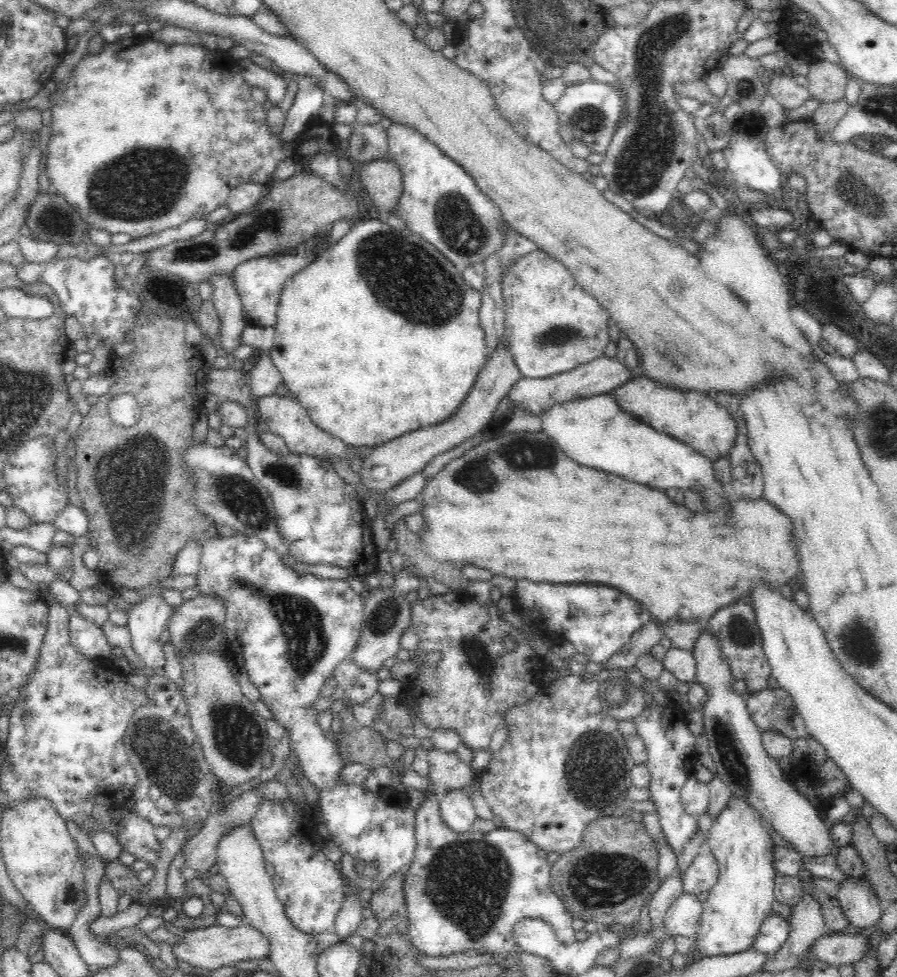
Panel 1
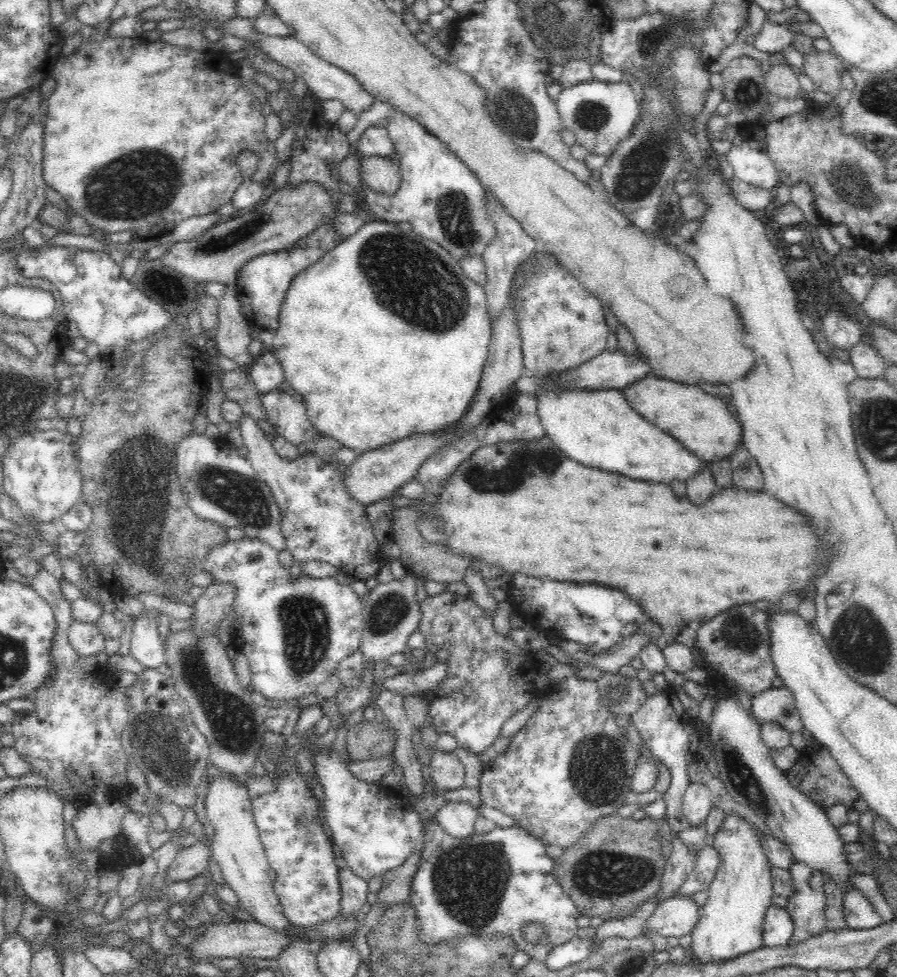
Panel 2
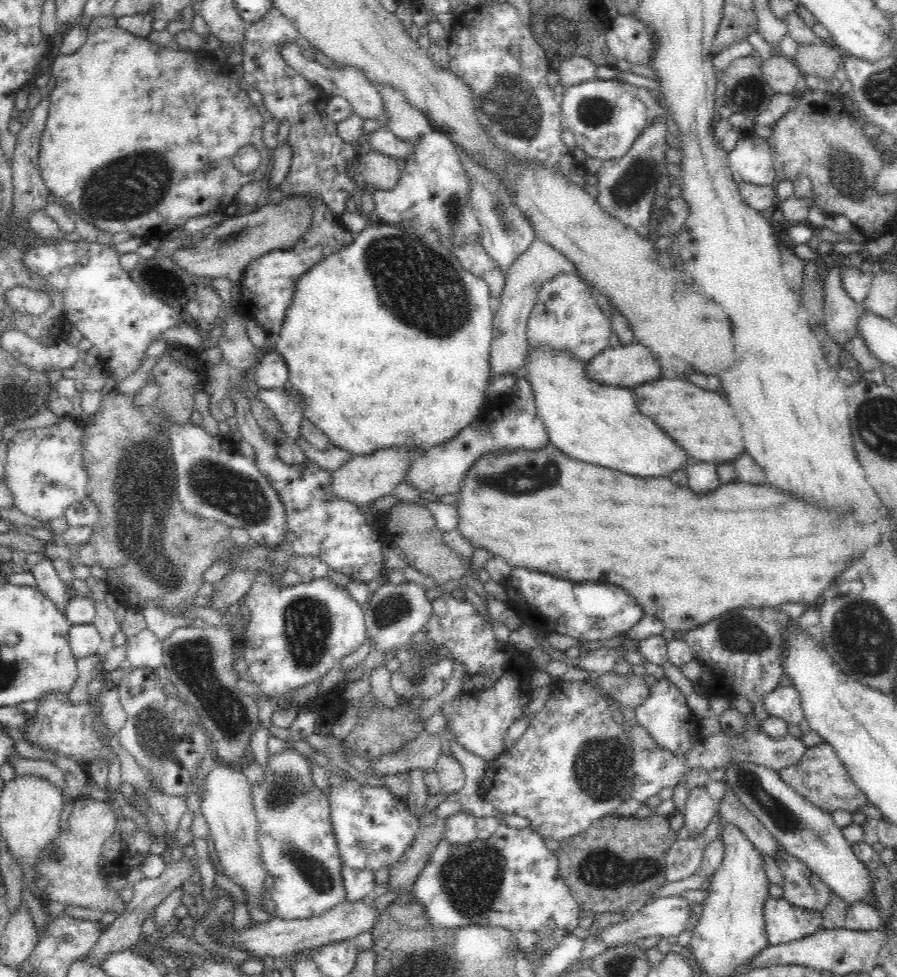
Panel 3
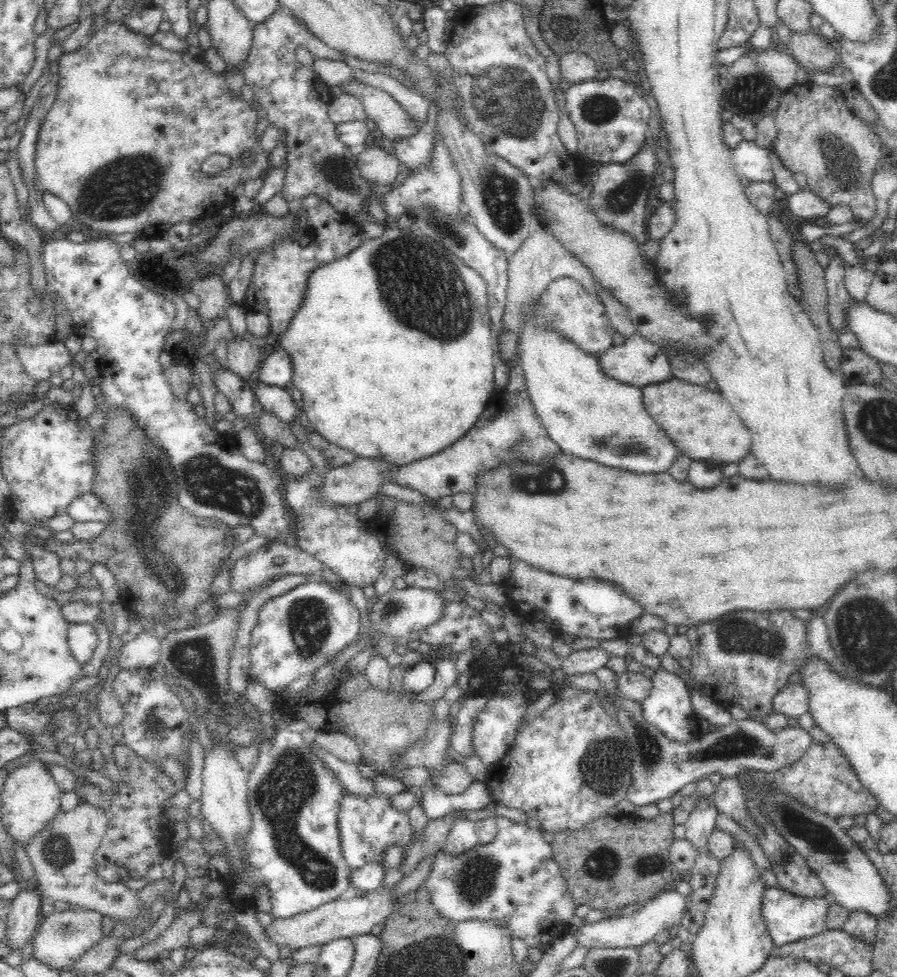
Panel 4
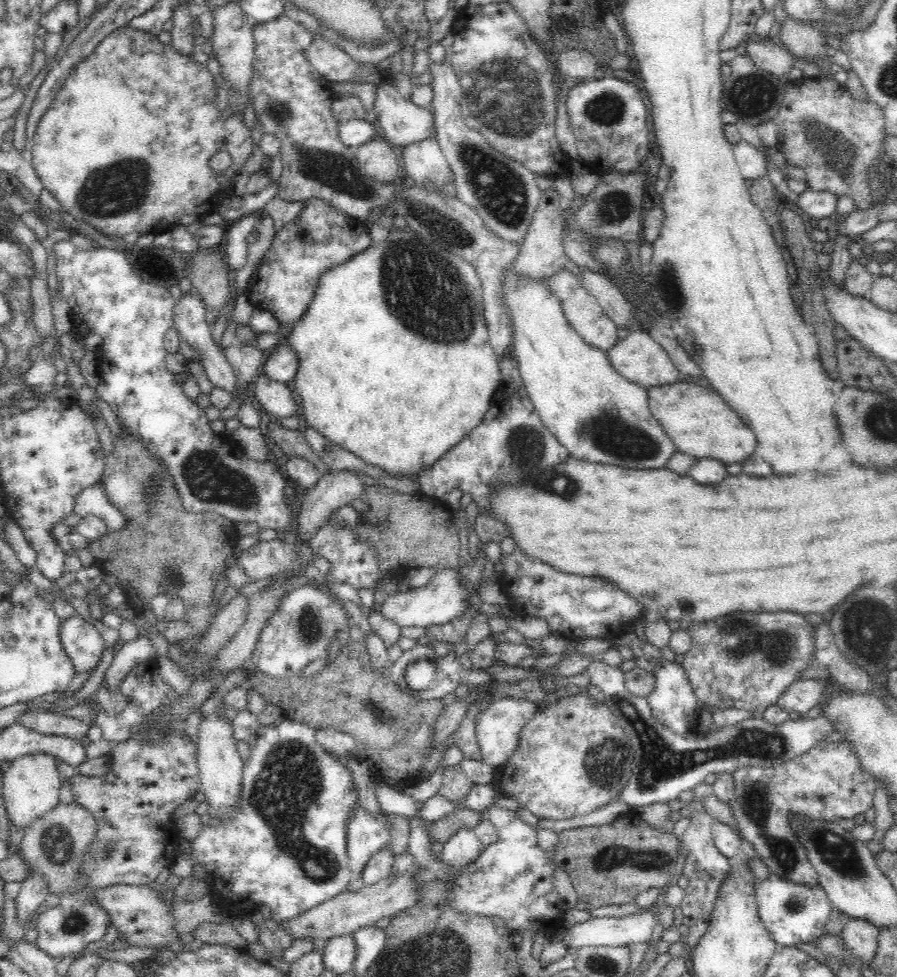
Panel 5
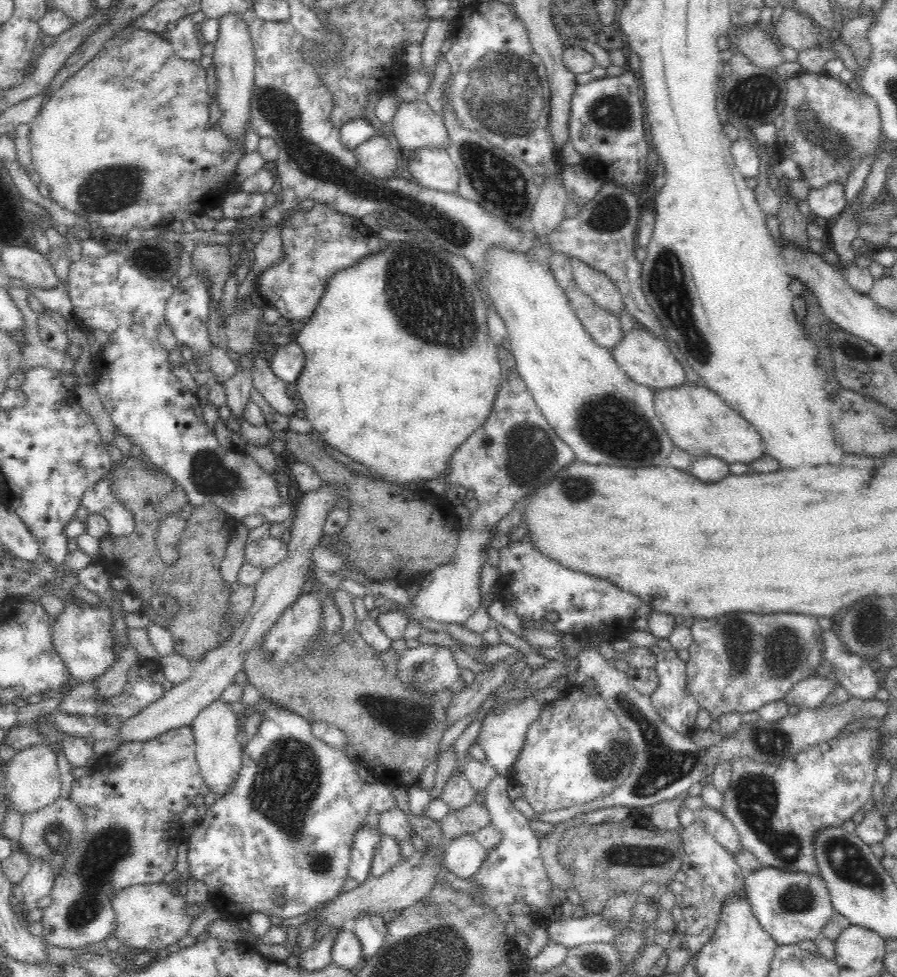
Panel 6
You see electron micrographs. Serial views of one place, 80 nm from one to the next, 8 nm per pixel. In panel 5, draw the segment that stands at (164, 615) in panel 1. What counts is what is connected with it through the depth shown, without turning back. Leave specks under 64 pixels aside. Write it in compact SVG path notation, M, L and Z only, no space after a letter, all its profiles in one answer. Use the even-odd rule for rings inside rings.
M146 634L126 642L113 658L111 666L105 672L108 689L116 689L118 682L140 663L155 661L158 652Z

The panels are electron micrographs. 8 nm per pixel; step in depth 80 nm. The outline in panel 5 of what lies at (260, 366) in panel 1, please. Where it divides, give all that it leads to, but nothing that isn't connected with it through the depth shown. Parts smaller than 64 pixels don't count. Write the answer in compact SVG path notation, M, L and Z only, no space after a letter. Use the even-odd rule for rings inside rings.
M290 345L275 346L265 354L262 373L268 379L283 383L294 380L298 368L298 356Z

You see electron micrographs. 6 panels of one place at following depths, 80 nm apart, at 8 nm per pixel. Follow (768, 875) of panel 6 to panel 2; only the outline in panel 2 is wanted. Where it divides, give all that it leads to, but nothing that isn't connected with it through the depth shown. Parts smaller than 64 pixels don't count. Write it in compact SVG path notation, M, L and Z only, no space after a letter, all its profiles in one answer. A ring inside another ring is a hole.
M776 905L766 910L762 926L762 947L786 946L792 935L792 921L785 908Z

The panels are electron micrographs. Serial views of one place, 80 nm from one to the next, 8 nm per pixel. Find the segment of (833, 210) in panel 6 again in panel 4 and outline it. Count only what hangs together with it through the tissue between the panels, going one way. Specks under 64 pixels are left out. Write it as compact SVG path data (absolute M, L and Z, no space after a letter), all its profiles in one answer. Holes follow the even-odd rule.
M809 188L800 189L788 196L787 205L786 216L802 222L825 218L831 210L831 207L826 205L826 201L814 195Z

